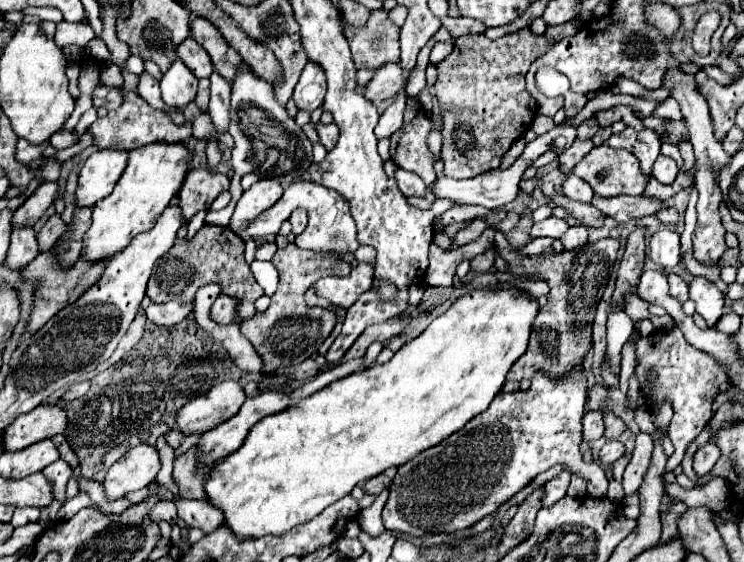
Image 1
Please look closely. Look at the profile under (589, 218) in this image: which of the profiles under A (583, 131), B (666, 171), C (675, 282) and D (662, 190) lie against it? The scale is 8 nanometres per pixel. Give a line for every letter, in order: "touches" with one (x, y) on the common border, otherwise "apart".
A: apart
B: apart
C: apart
D: apart

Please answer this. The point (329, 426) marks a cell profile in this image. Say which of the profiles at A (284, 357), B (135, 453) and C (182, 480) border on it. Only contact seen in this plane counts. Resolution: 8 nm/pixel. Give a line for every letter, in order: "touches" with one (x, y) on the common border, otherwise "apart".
A: apart
B: apart
C: touches (205, 481)

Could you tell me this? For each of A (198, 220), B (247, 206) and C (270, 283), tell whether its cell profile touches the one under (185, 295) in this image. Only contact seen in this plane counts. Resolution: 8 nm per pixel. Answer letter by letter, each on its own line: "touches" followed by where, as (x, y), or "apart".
A: touches (196, 232)
B: touches (232, 230)
C: touches (256, 280)

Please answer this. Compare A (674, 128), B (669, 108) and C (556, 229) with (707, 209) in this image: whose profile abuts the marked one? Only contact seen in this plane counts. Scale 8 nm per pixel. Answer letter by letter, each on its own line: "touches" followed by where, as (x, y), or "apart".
A: touches (686, 127)
B: touches (679, 105)
C: apart

